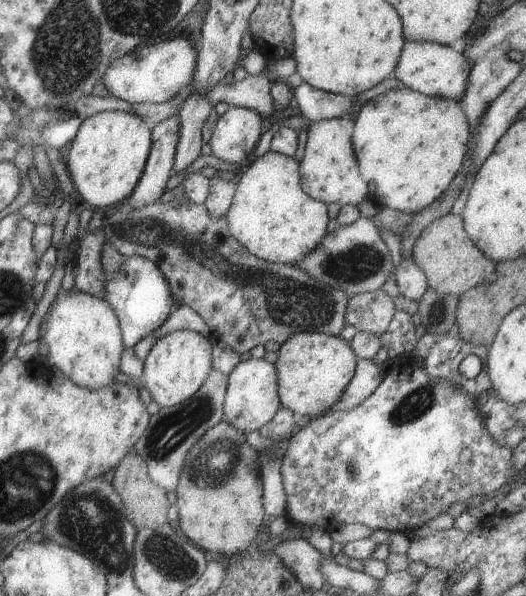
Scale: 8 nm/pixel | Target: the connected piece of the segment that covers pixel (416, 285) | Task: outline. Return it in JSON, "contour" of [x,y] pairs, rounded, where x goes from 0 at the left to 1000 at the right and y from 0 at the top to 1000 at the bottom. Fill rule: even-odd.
{"contour":[[[764,433],[749,458],[759,495],[776,505],[798,505],[816,483],[806,456],[787,441],[783,433]]]}

